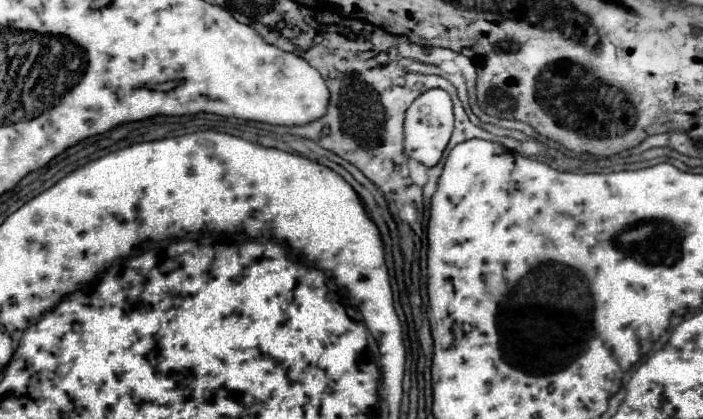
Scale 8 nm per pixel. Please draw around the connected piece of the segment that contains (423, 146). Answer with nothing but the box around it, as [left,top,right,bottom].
[404,89,454,167]

